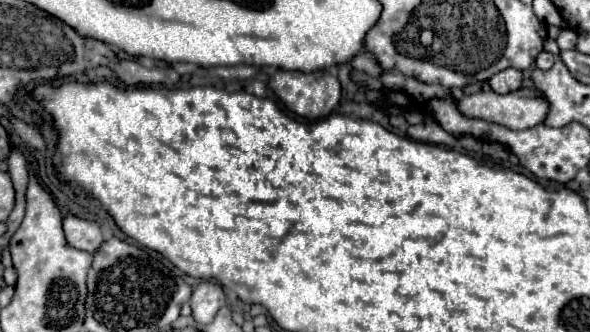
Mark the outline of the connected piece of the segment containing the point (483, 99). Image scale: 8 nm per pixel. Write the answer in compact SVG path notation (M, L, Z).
M523 88L517 92L503 94L503 96L495 94L495 92L483 92L481 90L481 92L475 92L475 94L469 94L469 96L463 96L461 100L457 100L457 108L467 118L479 118L485 122L501 124L501 126L511 128L511 130L523 130L523 128L533 128L533 126L541 124L549 106L537 90Z

